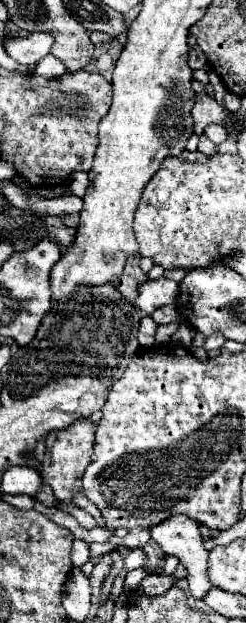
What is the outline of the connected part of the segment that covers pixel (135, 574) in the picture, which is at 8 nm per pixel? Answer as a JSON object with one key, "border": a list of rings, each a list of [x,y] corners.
{"border":[[[138,568],[128,572],[124,581],[124,594],[126,596],[129,596],[130,594],[128,594],[128,592],[135,591],[142,579],[148,575],[150,575],[150,572],[142,568]]]}

